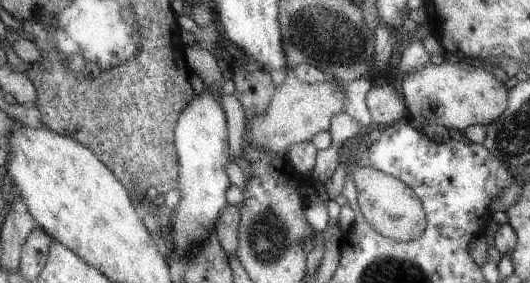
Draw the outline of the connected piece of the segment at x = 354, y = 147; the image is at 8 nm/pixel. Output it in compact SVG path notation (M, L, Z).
M364 130L355 138L343 143L342 147L349 150L345 152L347 158L344 163L341 163L342 158L339 159L339 168L343 168L345 174L349 173L354 180L360 210L375 232L390 237L393 241L411 241L420 238L426 228L426 216L421 200L417 198L415 192L399 178L361 164L362 154L371 144L367 136L368 132L369 130Z

